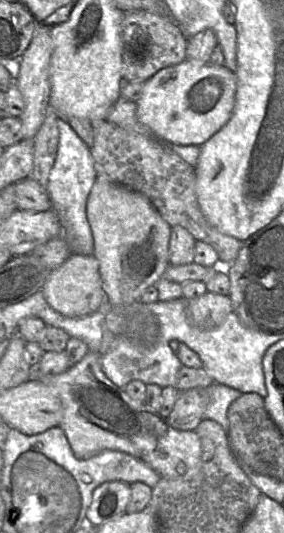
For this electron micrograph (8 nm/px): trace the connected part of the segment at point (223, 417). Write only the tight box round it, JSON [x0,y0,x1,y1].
[204,383,243,445]

